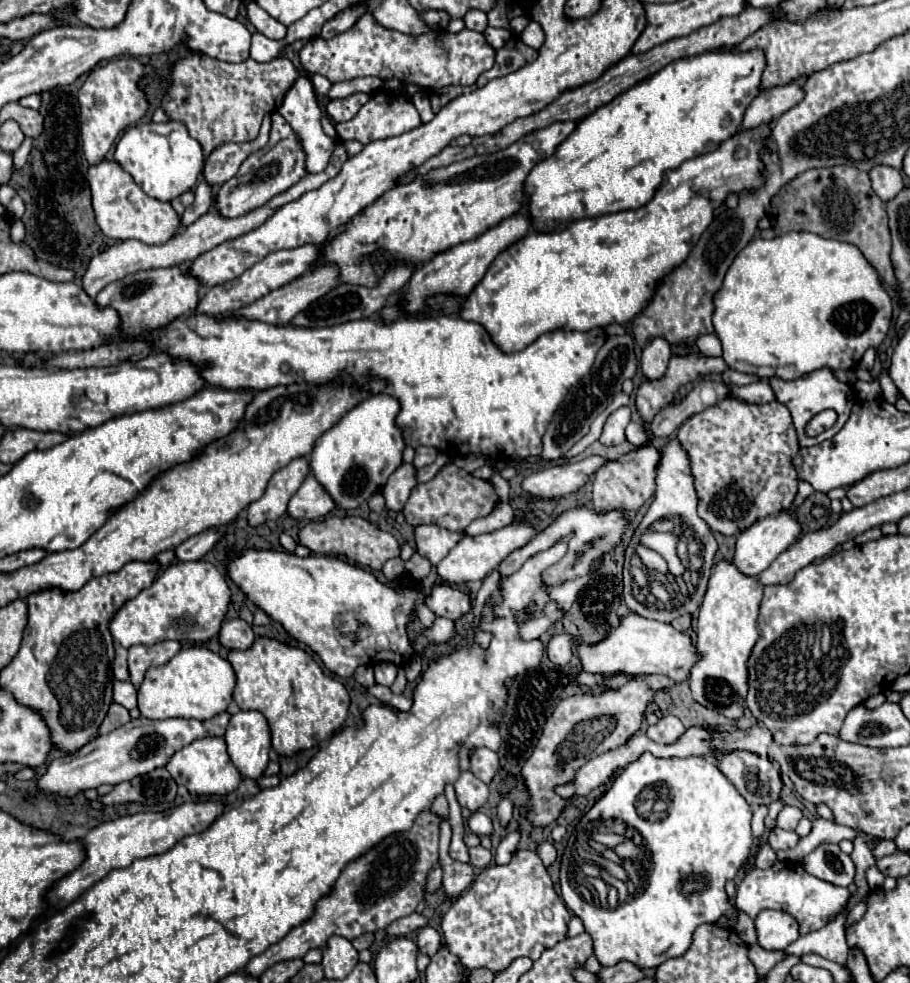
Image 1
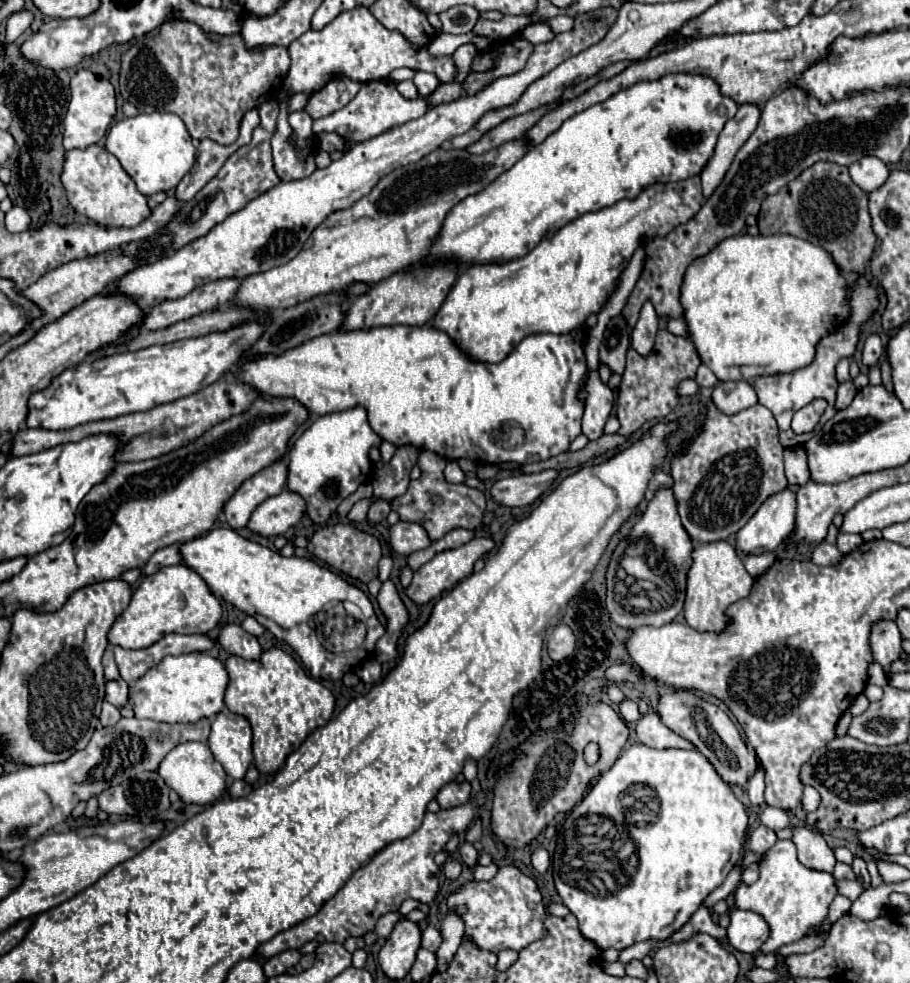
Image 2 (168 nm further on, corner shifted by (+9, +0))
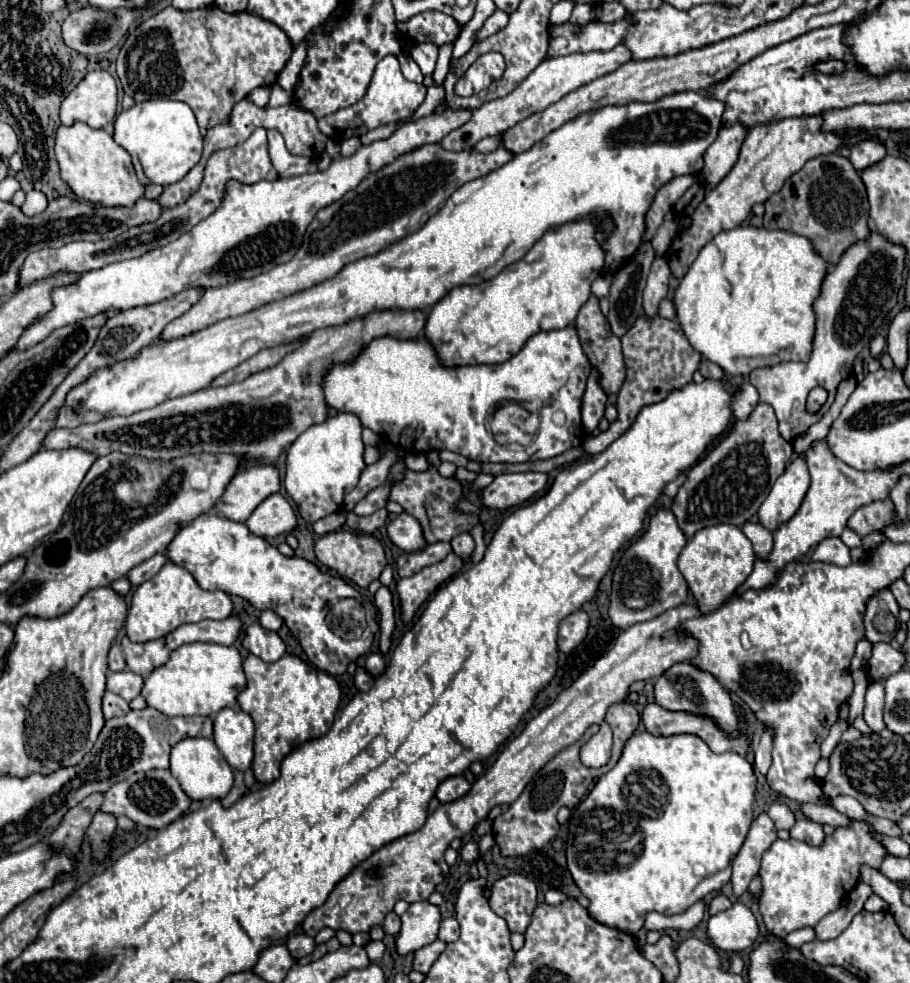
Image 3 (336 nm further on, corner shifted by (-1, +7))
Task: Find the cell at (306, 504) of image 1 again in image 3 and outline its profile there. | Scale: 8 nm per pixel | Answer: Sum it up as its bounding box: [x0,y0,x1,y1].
[246,492,296,536]

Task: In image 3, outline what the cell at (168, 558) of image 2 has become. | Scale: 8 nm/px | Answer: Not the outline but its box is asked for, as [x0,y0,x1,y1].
[128,552,168,588]

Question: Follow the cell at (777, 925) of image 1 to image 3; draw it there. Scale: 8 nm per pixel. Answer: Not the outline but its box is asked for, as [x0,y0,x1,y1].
[708,902,760,952]

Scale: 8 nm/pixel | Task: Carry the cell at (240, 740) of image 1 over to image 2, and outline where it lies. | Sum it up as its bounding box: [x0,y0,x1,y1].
[208,709,252,779]

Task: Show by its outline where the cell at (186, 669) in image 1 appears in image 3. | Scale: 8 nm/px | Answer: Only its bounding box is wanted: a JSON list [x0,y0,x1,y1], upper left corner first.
[142,644,246,716]

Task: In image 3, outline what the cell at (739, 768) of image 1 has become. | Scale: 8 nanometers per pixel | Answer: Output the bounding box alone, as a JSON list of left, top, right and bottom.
[654,662,742,734]

